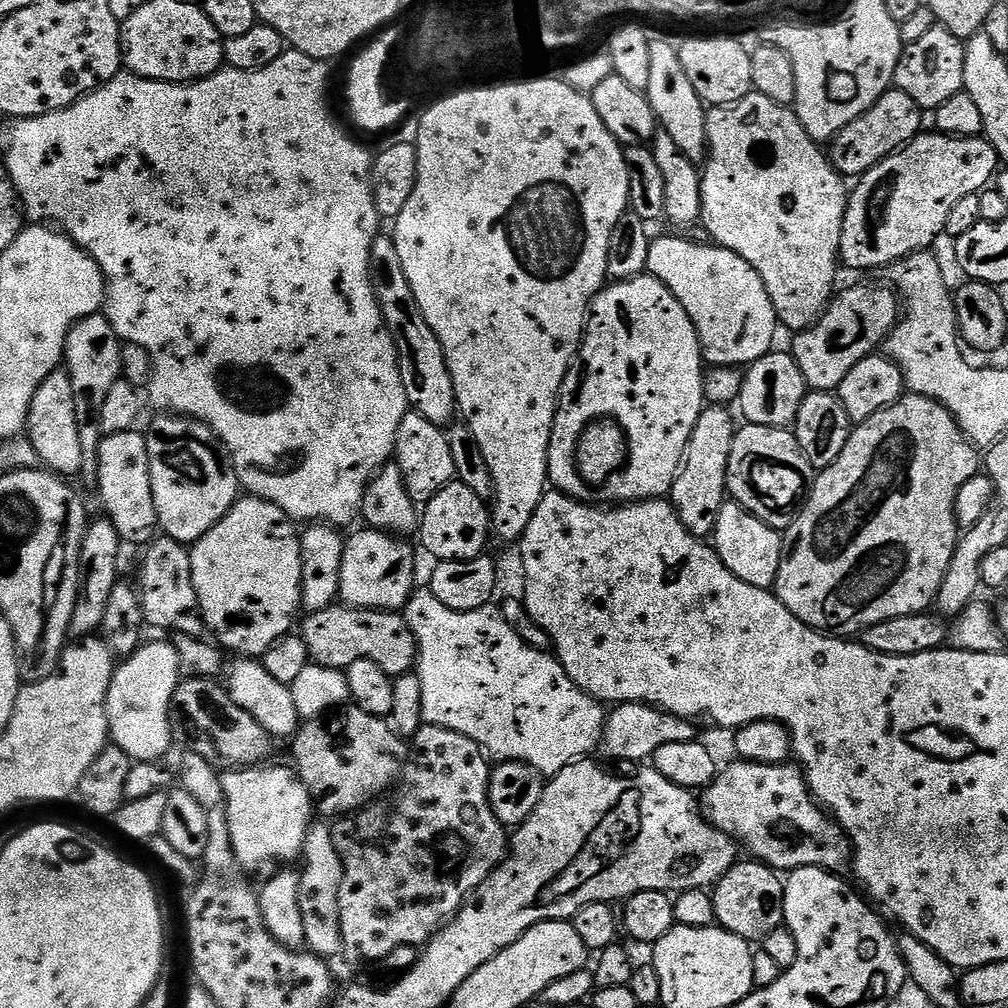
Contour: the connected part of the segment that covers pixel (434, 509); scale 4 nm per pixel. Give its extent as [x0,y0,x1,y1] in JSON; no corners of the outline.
[418,482,490,560]

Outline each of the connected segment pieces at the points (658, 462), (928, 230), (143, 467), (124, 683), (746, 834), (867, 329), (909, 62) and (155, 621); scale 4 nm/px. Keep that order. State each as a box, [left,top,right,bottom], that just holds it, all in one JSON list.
[[548,276,706,506],[840,130,1001,268],[96,430,157,546],[106,642,180,763],[698,758,853,874],[790,284,902,391],[894,27,964,110],[138,534,206,637]]

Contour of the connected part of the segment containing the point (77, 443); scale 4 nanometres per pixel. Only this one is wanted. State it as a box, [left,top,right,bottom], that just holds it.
[26,371,82,478]

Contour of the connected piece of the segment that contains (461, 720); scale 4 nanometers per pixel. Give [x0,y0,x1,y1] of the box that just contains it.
[402,590,606,778]

